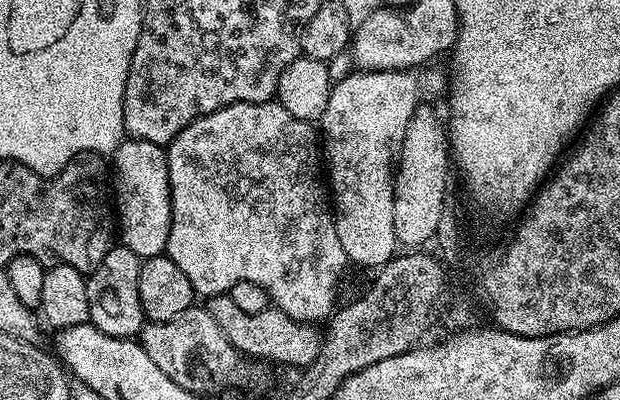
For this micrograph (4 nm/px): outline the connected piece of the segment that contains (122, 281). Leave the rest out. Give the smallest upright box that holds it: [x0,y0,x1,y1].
[86,246,144,338]

